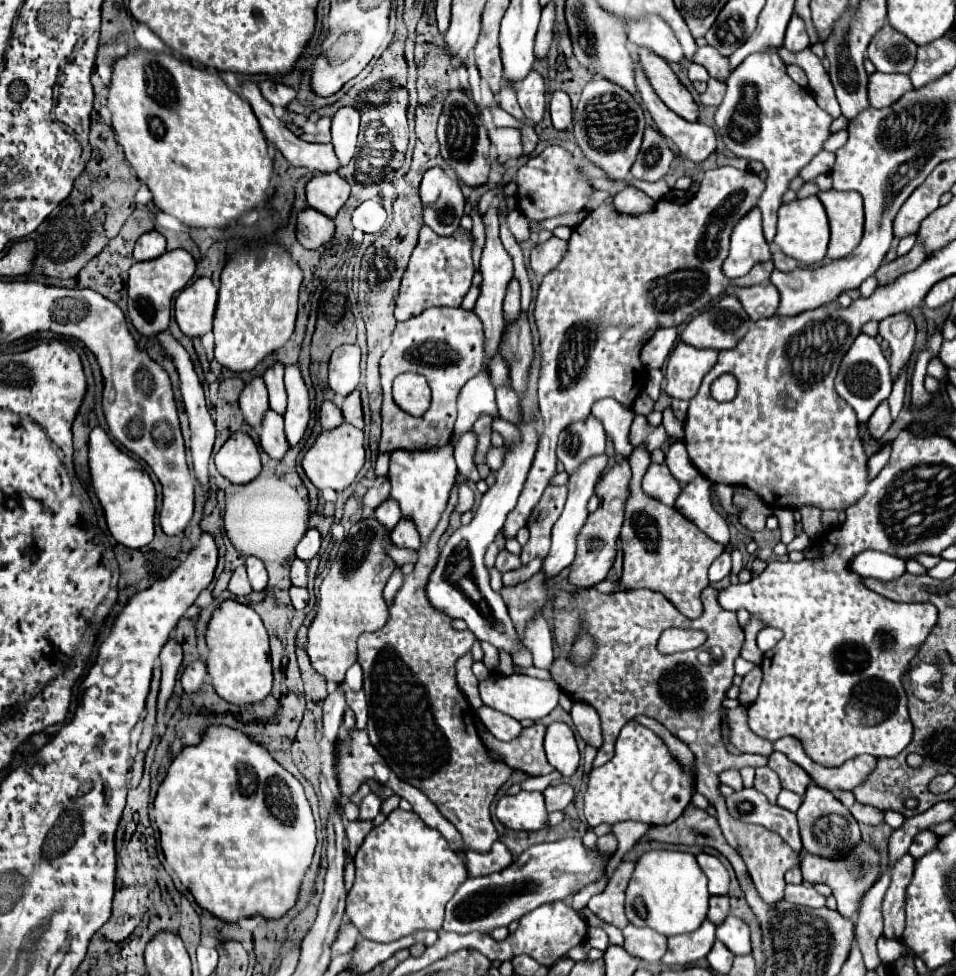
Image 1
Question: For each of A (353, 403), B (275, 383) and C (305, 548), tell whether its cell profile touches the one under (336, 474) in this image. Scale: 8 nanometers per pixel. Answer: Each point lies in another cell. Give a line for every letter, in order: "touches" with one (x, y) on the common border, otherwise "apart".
A: touches (353, 425)
B: apart
C: apart

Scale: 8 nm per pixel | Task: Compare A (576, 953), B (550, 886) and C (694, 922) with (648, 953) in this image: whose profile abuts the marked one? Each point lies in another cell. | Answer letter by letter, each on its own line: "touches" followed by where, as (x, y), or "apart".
A: apart
B: apart
C: touches (649, 928)

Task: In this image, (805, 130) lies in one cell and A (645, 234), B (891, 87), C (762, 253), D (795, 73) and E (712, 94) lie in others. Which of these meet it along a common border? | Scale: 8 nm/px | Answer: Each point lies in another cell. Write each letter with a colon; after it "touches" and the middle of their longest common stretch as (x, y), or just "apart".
A: touches (761, 193)
B: apart
C: touches (762, 225)
D: touches (793, 80)
E: touches (724, 93)

